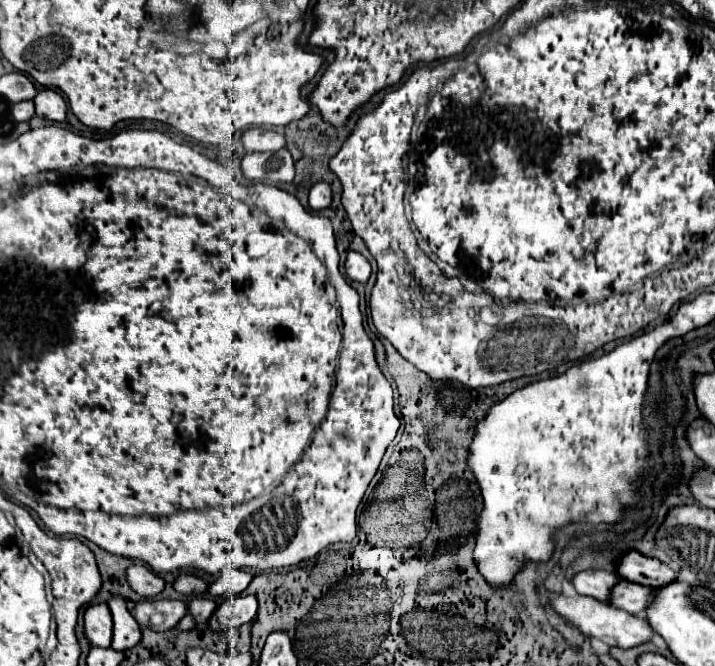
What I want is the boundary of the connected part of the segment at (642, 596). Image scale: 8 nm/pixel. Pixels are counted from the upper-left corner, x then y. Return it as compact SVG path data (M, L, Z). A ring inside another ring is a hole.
M621 580L611 588L609 604L621 608L629 614L639 614L651 600L651 590L647 586L639 586L629 580Z

